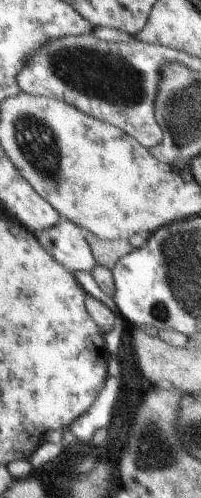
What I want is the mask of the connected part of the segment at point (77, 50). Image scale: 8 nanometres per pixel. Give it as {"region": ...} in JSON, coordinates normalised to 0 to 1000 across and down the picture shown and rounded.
{"region":[[[458,68],[259,76],[95,143],[90,171],[119,187],[299,197],[353,207],[398,223],[672,273],[721,297],[746,299],[796,291],[816,275],[786,251],[786,201],[796,167],[816,163],[816,147],[846,135],[826,124],[886,127],[896,110],[915,114],[896,102],[776,88],[687,82],[532,84]]]}

